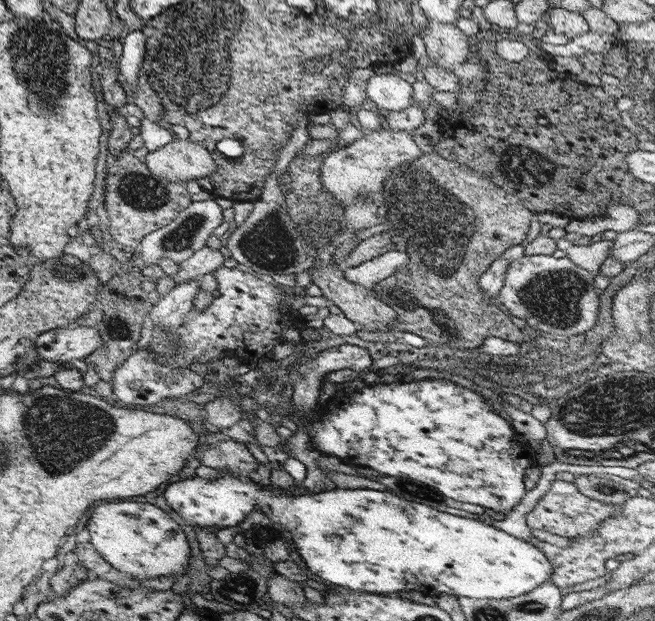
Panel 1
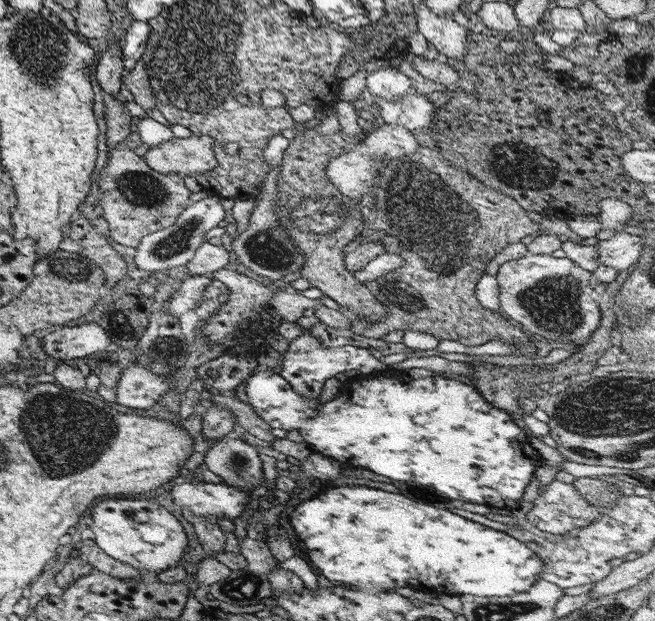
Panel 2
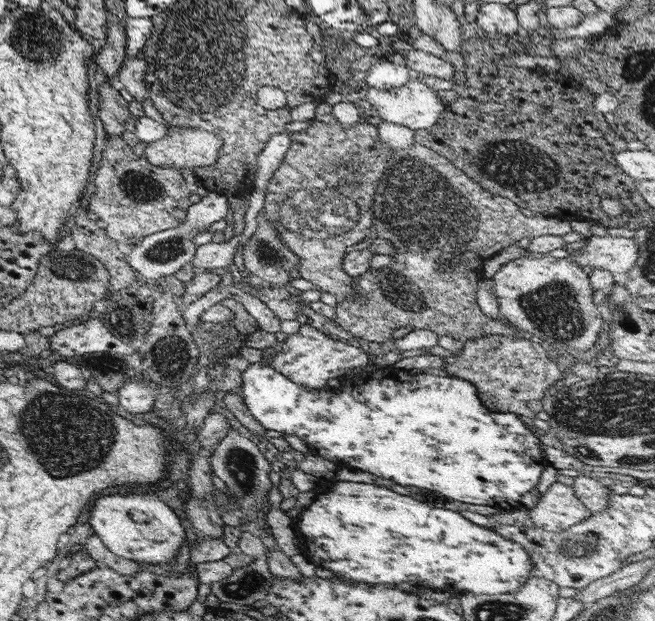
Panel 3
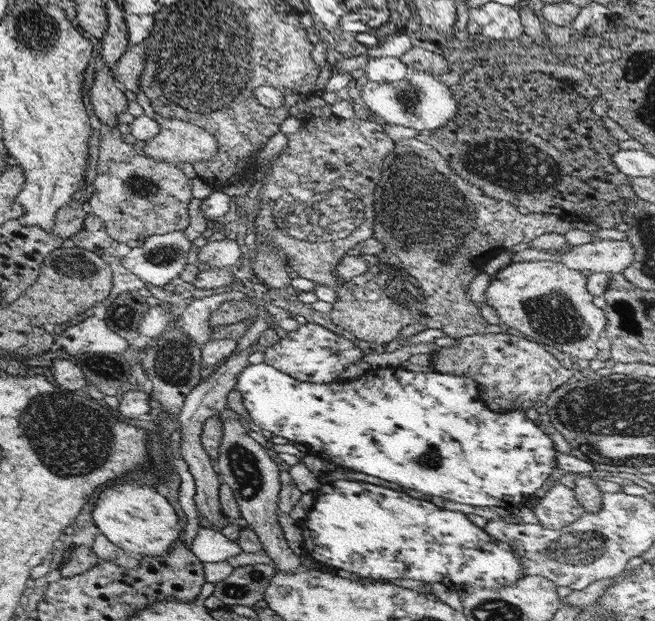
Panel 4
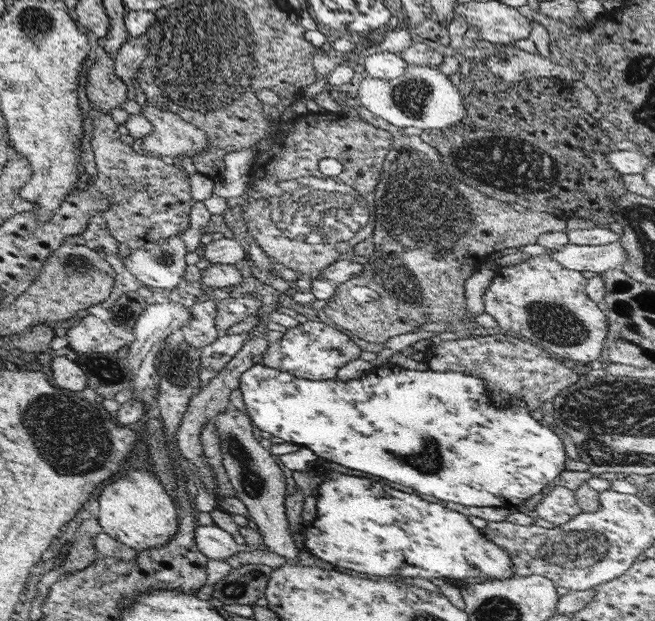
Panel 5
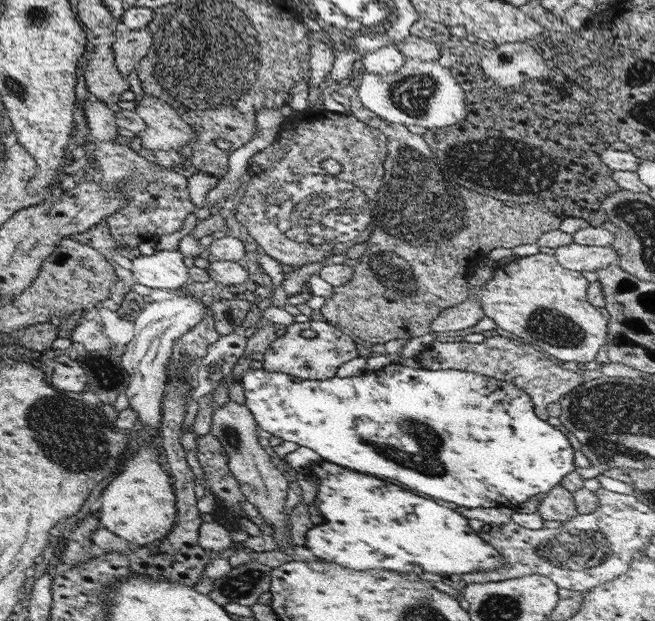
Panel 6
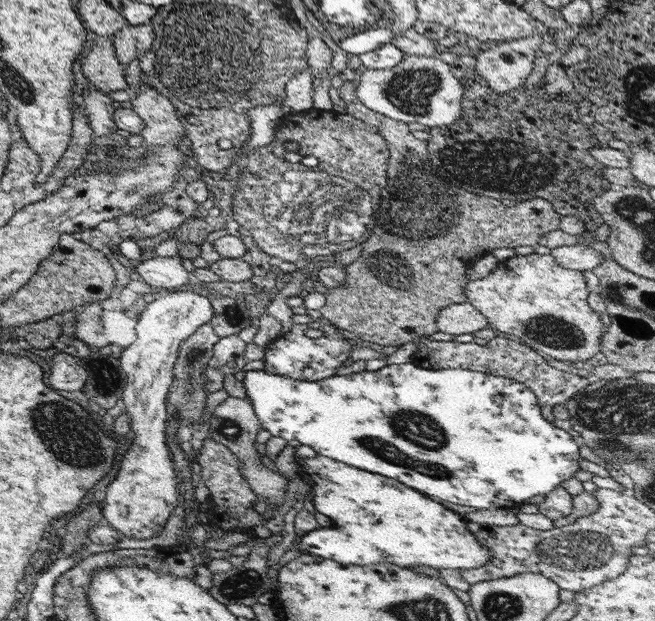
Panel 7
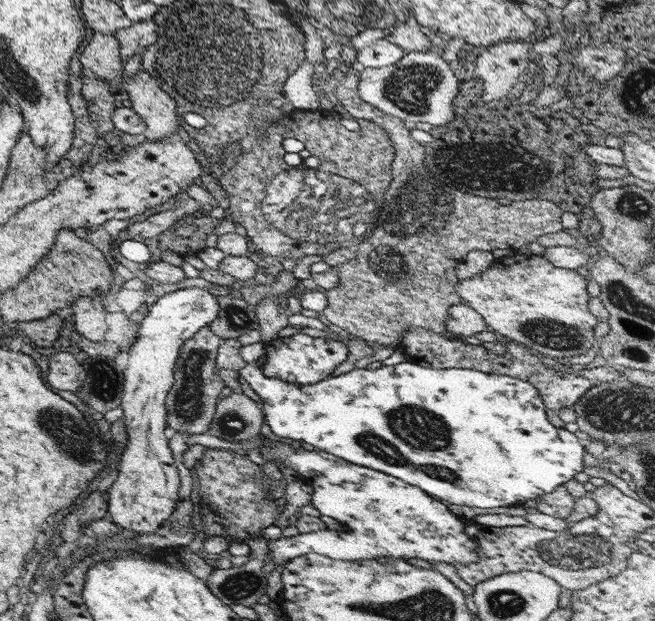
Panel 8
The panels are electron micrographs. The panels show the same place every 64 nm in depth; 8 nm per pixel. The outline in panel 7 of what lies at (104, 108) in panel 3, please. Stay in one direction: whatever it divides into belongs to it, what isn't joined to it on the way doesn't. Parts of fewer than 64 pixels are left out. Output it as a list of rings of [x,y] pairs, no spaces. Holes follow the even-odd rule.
[[[105,38],[96,41],[81,61],[85,79],[91,81],[99,91],[107,94],[110,90],[128,90],[124,69],[117,61],[113,41]]]

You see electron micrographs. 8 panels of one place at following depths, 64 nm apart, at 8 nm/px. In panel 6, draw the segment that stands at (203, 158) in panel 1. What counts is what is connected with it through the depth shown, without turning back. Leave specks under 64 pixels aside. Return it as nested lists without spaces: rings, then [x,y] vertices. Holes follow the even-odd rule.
[[[143,93],[136,102],[135,111],[145,122],[145,129],[138,134],[141,148],[145,150],[181,150],[184,144],[192,146],[197,132],[185,124],[165,101]]]

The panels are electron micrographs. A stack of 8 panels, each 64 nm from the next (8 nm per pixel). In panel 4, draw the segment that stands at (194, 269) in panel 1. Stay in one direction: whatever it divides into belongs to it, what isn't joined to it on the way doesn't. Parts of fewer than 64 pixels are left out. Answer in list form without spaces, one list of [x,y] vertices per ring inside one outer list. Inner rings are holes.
[[[221,239],[208,241],[202,247],[199,247],[196,252],[196,263],[205,263],[210,267],[228,267],[235,264],[241,256],[241,248],[234,240]]]

